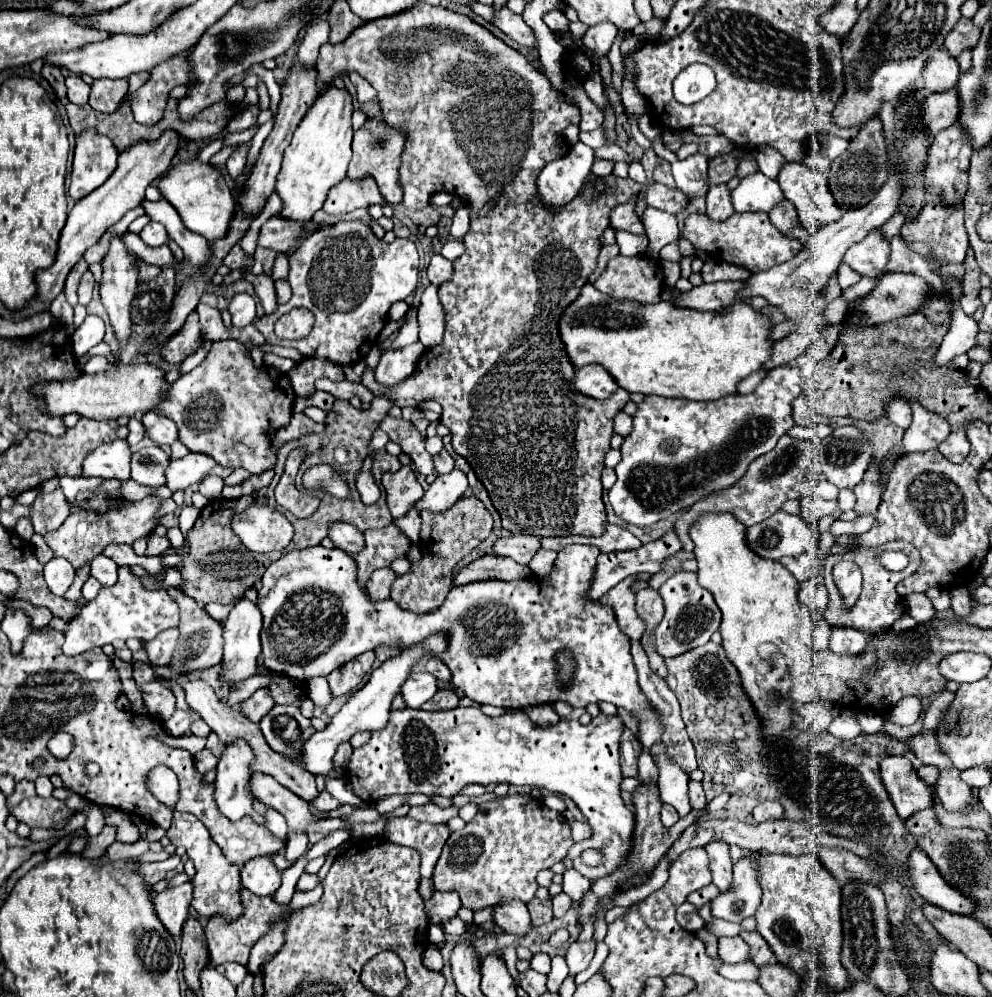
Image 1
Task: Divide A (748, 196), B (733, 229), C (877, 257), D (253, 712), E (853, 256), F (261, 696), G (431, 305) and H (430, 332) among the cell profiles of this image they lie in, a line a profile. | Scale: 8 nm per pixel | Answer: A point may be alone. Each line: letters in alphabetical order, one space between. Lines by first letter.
A
B
C E
D F
G H

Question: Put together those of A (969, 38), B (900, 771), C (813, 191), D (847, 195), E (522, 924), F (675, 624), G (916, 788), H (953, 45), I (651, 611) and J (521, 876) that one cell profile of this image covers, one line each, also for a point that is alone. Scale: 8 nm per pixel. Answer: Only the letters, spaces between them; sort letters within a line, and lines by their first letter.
A H
B G
C
D
E
F
I
J

